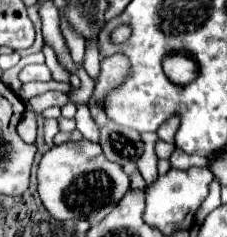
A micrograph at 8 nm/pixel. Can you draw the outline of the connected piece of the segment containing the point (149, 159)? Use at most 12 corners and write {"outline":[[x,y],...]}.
{"outline":[[144,133],[144,153],[138,171],[148,185],[158,175],[156,133]]}

